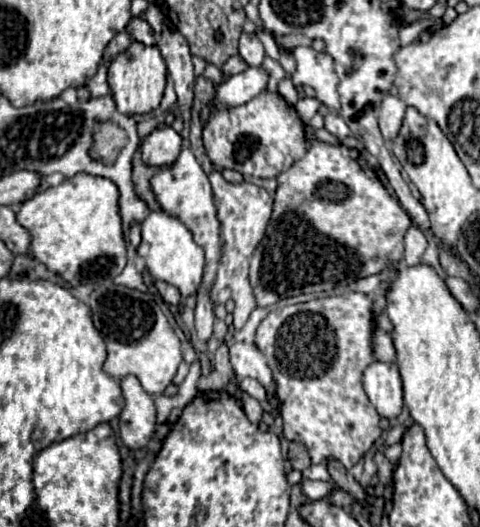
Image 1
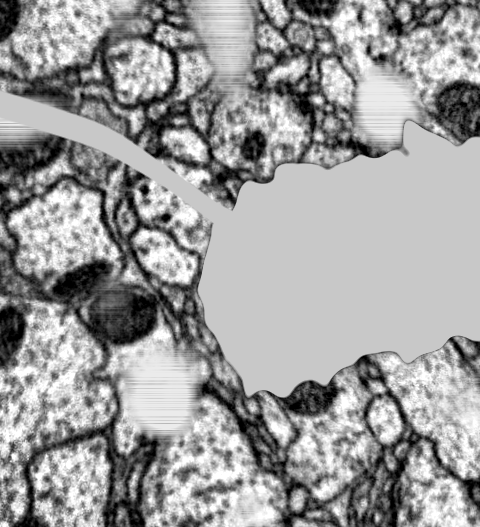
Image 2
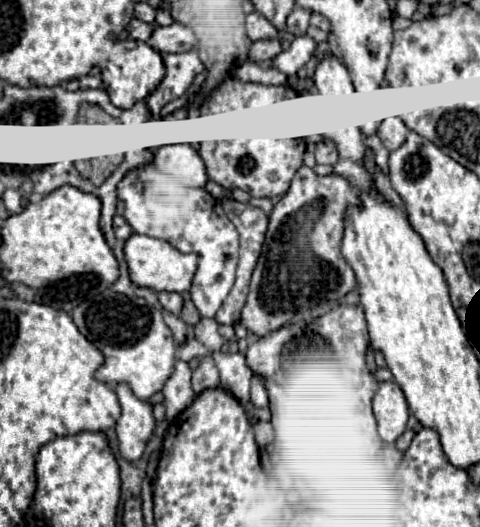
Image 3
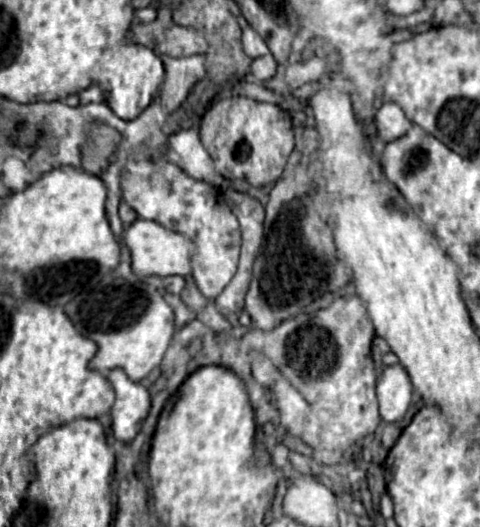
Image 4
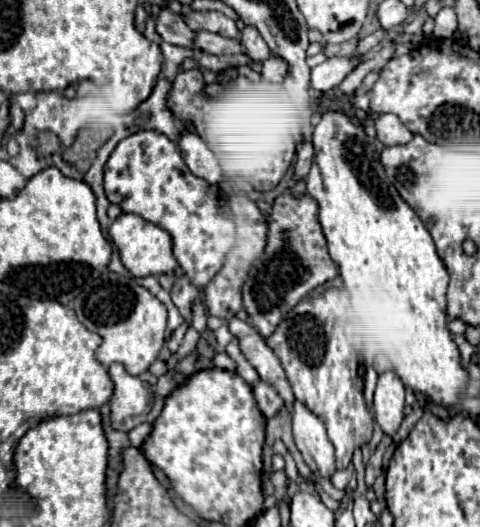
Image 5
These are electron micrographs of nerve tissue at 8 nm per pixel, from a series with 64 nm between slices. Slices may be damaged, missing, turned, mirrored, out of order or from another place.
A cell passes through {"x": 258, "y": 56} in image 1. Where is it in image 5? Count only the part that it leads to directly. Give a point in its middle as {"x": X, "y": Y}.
{"x": 252, "y": 38}

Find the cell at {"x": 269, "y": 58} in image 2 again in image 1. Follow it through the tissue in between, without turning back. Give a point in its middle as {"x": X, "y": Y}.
{"x": 237, "y": 64}

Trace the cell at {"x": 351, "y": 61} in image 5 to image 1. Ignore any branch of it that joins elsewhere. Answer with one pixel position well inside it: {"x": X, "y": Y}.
{"x": 238, "y": 89}

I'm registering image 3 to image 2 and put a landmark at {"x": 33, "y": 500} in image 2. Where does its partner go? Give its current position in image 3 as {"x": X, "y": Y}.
{"x": 41, "y": 492}

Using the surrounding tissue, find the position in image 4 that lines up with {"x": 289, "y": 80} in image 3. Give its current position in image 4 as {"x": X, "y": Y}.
{"x": 283, "y": 101}

